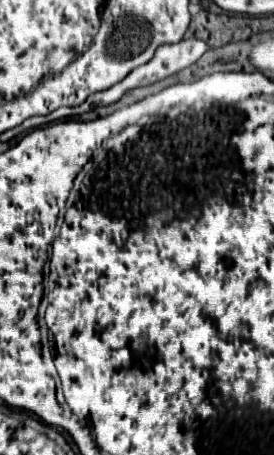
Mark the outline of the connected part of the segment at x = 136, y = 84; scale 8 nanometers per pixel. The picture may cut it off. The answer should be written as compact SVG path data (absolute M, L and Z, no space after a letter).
M190 38L190 40L180 40L178 44L164 44L164 46L160 46L158 50L156 50L156 54L154 54L154 58L146 64L146 66L140 66L138 70L132 70L124 80L120 80L118 84L114 84L112 88L108 88L108 90L104 90L104 92L98 92L98 94L92 94L92 96L88 96L86 98L86 102L84 104L80 104L78 108L58 108L58 110L54 110L52 114L48 114L48 116L38 116L38 118L30 118L30 120L26 120L24 124L22 124L22 132L24 130L32 130L32 128L38 128L38 126L44 126L44 124L50 124L50 122L54 122L54 120L60 120L60 118L70 118L70 116L80 116L80 114L84 114L84 112L90 112L90 110L94 110L94 108L98 108L98 106L104 106L104 104L112 104L112 102L118 102L128 90L134 90L134 88L140 88L140 86L150 86L150 84L154 84L154 82L158 82L158 80L162 80L162 78L168 78L168 76L172 76L172 74L176 74L176 72L180 72L180 70L184 70L184 68L188 68L188 66L192 66L194 62L198 62L200 60L200 56L204 54L208 50L208 44L206 42L202 42L202 40L198 40L198 38Z

